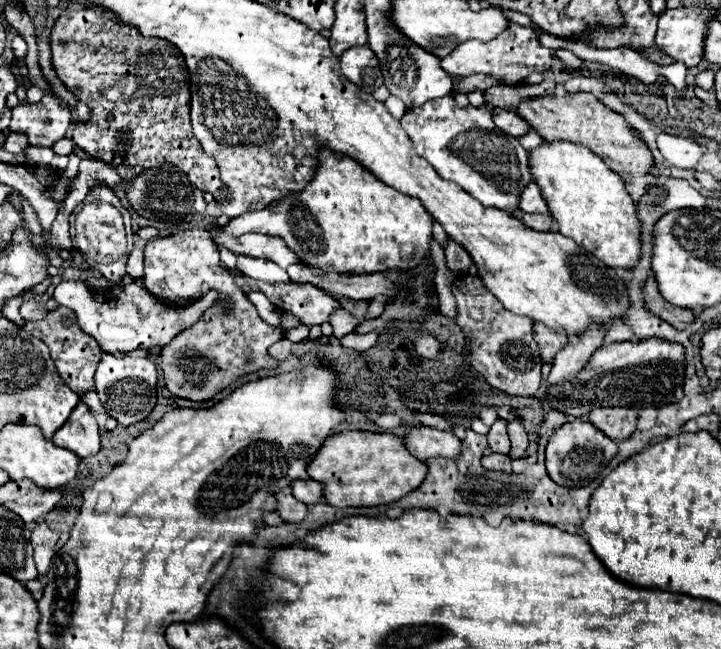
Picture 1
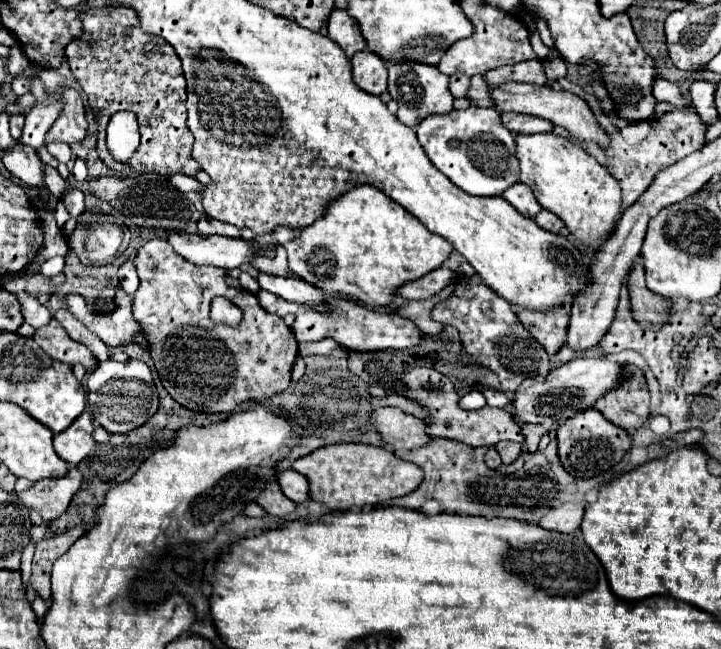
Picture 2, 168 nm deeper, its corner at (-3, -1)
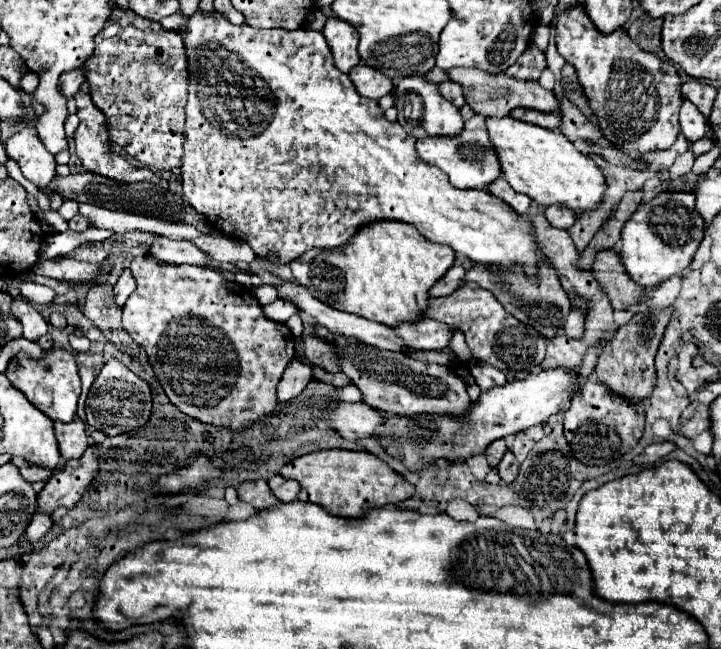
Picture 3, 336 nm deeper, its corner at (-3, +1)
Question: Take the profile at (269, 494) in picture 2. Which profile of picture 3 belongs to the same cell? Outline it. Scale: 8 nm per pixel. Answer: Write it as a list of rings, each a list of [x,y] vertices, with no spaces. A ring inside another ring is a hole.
[[[251,480],[237,486],[237,496],[243,502],[249,502],[255,510],[265,510],[271,506],[281,504],[275,496],[271,496],[271,490],[265,480]]]

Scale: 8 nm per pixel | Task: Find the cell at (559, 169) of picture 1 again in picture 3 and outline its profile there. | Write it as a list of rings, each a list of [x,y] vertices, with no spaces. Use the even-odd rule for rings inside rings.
[[[511,116],[487,118],[489,140],[499,156],[503,178],[515,192],[531,196],[541,206],[565,204],[575,214],[593,210],[605,192],[605,180],[595,162],[581,154],[561,132],[519,122]]]

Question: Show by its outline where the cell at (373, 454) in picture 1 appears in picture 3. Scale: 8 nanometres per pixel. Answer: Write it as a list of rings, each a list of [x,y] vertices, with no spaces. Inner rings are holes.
[[[319,450],[295,458],[293,462],[285,464],[279,474],[299,482],[299,500],[319,504],[341,518],[363,518],[367,510],[403,502],[415,492],[407,480],[403,480],[383,460],[369,452]]]

